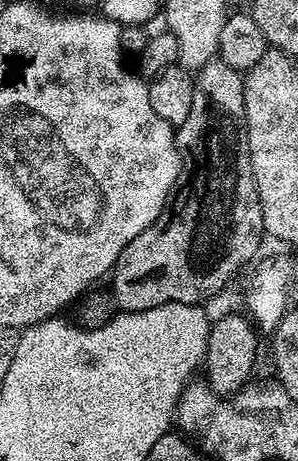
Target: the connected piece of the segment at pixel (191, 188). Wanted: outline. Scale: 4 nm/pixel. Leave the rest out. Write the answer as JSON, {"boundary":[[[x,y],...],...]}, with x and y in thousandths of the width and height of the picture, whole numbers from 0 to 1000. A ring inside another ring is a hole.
{"boundary":[[[718,124],[701,134],[685,137],[658,156],[648,182],[648,217],[641,219],[641,247],[628,252],[628,262],[614,262],[607,275],[591,278],[594,321],[607,334],[607,373],[581,403],[581,416],[567,423],[567,434],[554,440],[547,462],[453,523],[413,540],[413,549],[393,560],[372,590],[379,605],[379,657],[393,664],[396,677],[413,675],[490,675],[510,666],[530,666],[550,657],[628,657],[638,662],[685,659],[685,649],[701,649],[711,640],[728,640],[782,605],[782,594],[805,584],[819,570],[852,568],[849,551],[876,536],[876,518],[889,510],[883,488],[883,453],[869,445],[869,419],[856,410],[856,384],[842,375],[842,341],[836,338],[836,308],[822,286],[822,230],[815,228],[815,193],[822,176],[812,156],[775,150],[738,124]]]}

